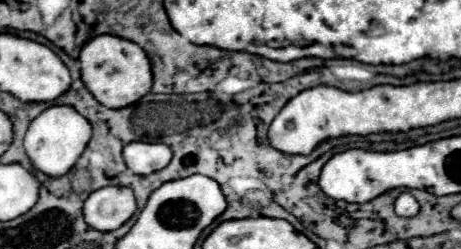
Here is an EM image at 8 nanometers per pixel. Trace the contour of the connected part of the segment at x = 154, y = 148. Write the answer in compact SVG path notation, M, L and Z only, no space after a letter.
M131 142L123 148L123 158L133 174L147 176L165 168L173 158L173 150L161 142Z

